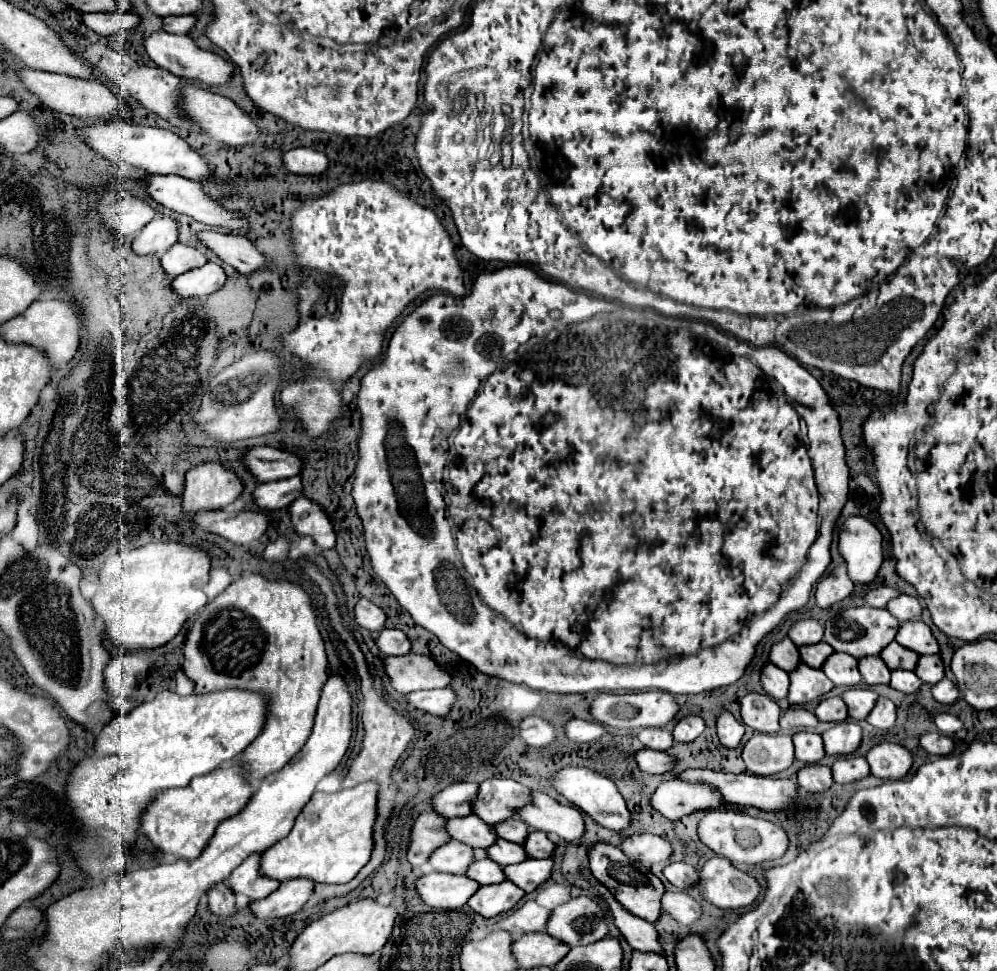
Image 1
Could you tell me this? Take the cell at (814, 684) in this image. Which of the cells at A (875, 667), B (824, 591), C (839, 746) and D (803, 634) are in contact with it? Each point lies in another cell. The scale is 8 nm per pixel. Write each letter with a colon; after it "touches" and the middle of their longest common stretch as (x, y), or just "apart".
A: apart
B: apart
C: apart
D: apart

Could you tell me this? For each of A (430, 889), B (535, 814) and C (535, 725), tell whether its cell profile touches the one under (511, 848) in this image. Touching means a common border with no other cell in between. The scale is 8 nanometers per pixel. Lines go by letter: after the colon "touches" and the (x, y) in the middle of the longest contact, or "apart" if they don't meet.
A: apart
B: apart
C: apart

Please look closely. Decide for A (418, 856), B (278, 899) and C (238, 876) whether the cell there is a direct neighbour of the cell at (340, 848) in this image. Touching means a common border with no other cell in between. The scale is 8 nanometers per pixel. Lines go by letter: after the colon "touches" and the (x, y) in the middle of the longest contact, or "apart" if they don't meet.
A: apart
B: touches (299, 877)
C: touches (266, 875)

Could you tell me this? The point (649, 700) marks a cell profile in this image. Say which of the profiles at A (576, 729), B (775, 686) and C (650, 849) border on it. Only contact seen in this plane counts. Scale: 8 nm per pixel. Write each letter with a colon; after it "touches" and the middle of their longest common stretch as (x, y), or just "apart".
A: touches (601, 723)
B: apart
C: apart

